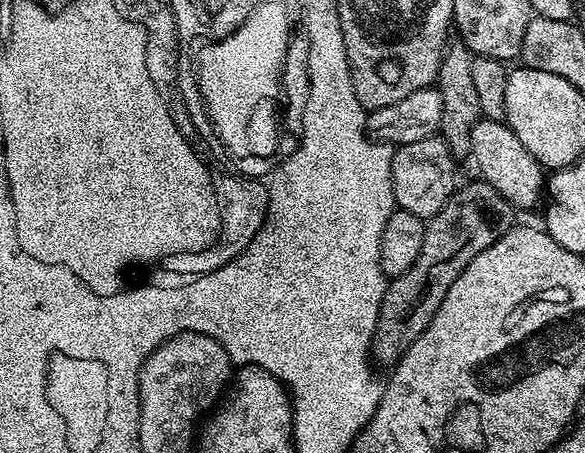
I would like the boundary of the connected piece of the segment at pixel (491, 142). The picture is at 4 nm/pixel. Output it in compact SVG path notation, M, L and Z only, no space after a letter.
M480 118L471 131L470 159L475 159L482 179L493 190L500 192L516 210L531 208L542 199L545 190L545 169L525 146L521 146L521 138L513 134L506 122Z

